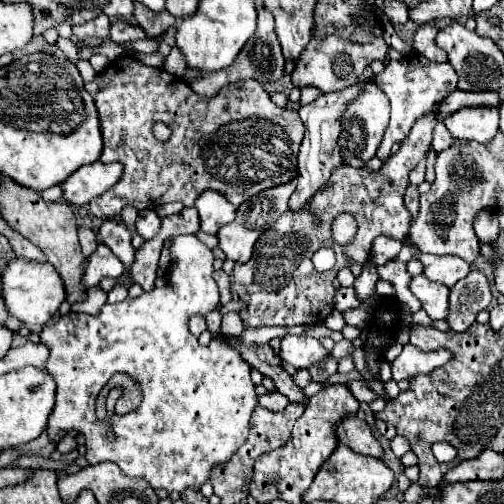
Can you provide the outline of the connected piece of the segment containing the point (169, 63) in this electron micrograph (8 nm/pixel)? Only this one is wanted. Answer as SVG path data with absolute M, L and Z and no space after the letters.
M174 46L172 52L166 56L166 60L164 60L164 70L168 70L170 74L176 74L176 76L182 76L182 74L184 74L184 70L186 70L184 58L182 58L182 54L180 54L180 50L178 50L176 46Z

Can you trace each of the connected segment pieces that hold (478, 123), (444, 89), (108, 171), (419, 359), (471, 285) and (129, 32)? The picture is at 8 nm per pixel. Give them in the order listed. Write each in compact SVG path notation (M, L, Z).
M462 108L448 116L444 124L450 128L454 138L486 144L496 136L498 120L498 108Z
M410 54L410 60L408 58L402 58L402 60L396 60L396 62L390 60L386 64L384 72L374 78L374 82L384 90L384 94L390 98L390 104L392 104L390 124L388 124L384 140L382 140L382 144L380 144L378 152L376 152L376 158L388 160L392 144L402 142L404 136L408 136L408 132L410 132L412 124L416 122L416 118L424 116L446 94L456 90L458 76L456 76L456 72L452 70L452 66L448 62L446 64L434 64L434 62L428 62L420 54Z
M92 162L76 170L76 174L72 174L60 186L62 186L64 198L74 198L76 206L84 206L92 198L104 194L112 184L118 182L120 176L122 176L122 164L118 162L112 162L112 164Z
M406 344L402 354L394 360L392 364L392 376L394 380L410 380L420 374L430 374L436 368L444 366L448 360L452 360L454 354L450 350L434 350L434 352L424 352L412 344Z
M474 270L466 278L458 280L450 288L450 314L448 322L454 332L468 330L474 324L476 314L486 310L492 302L492 290L488 278Z
M114 22L110 26L110 36L114 42L130 42L130 40L138 40L138 38L146 38L144 30L140 30L138 26L134 24L128 24L128 22Z

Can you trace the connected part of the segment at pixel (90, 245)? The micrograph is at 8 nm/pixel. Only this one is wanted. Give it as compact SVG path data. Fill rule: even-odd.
M80 226L78 228L78 236L80 236L80 246L82 246L84 256L90 256L98 246L98 236L88 226Z

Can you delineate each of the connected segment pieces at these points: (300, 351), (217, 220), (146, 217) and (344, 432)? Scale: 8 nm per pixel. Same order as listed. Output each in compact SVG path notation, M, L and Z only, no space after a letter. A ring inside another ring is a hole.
M286 336L282 340L280 358L290 362L294 368L310 368L312 364L318 364L326 360L330 352L320 344L318 338L310 336Z
M204 190L204 194L196 198L194 206L200 214L200 226L208 234L216 234L224 224L236 218L236 208L214 190Z
M140 210L136 220L136 230L144 240L154 238L160 232L160 216L154 210Z
M350 416L338 424L336 432L338 432L340 444L350 446L354 452L366 454L366 456L376 456L376 458L384 456L382 444L374 438L370 426L364 420Z

